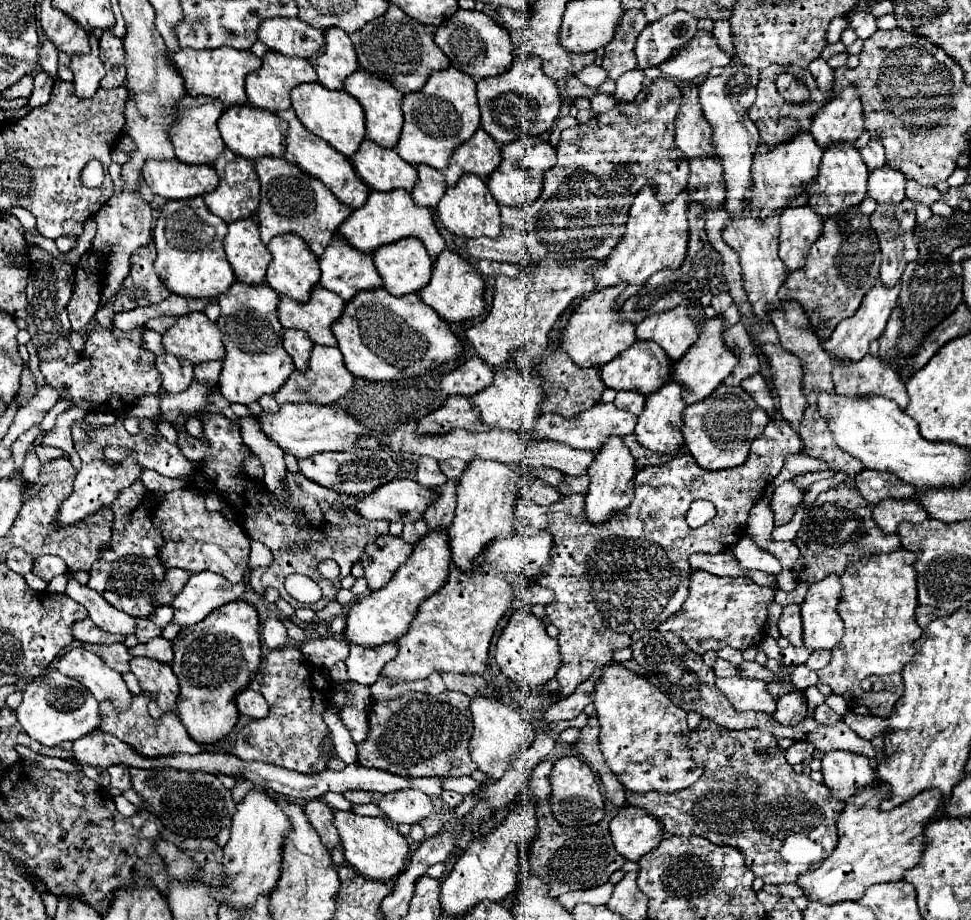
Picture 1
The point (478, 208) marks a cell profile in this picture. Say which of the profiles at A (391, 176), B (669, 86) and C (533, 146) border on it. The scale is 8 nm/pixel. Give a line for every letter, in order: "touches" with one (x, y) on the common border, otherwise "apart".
A: apart
B: touches (491, 237)
C: touches (491, 193)

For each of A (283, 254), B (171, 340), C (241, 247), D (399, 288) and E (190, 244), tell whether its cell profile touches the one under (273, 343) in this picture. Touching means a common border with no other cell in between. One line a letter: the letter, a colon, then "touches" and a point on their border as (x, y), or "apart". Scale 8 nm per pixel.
A: touches (273, 289)
B: touches (221, 339)
C: touches (249, 284)
D: apart
E: touches (227, 289)

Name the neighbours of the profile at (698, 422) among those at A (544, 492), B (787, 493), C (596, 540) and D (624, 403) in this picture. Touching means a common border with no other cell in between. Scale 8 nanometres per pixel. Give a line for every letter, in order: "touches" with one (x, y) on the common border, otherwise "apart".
A: apart
B: apart
C: touches (734, 466)
D: apart

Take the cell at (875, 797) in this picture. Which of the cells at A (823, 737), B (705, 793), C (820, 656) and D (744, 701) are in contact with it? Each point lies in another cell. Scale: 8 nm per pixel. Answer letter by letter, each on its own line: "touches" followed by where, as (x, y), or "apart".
A: apart
B: touches (832, 850)
C: apart
D: apart

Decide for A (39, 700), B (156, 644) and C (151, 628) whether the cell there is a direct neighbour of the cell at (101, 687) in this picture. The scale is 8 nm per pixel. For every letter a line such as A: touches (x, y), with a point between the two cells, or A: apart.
A: touches (80, 683)
B: apart
C: apart

